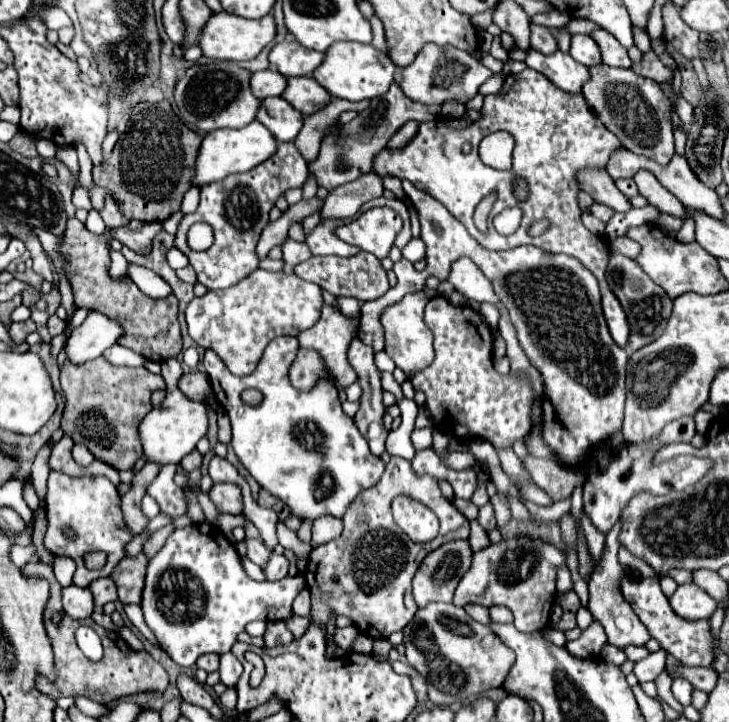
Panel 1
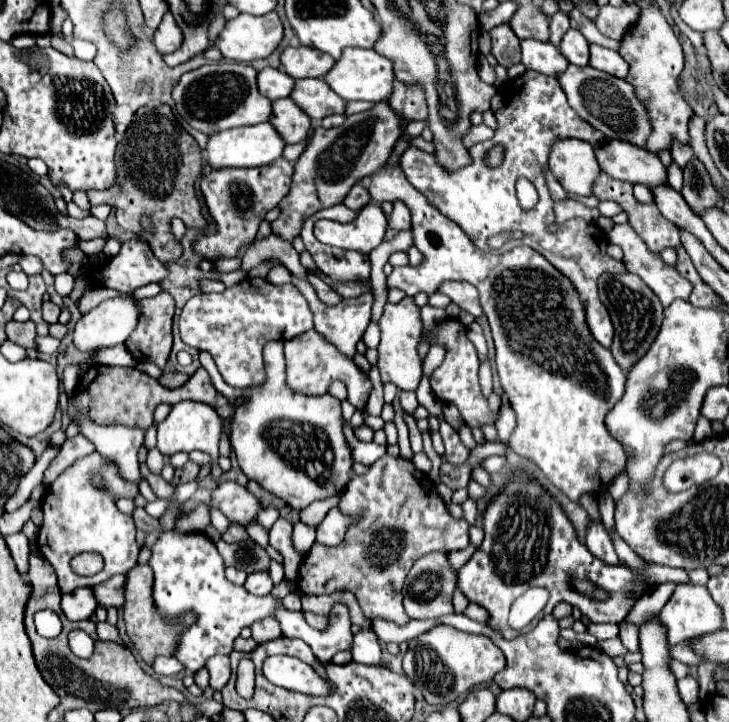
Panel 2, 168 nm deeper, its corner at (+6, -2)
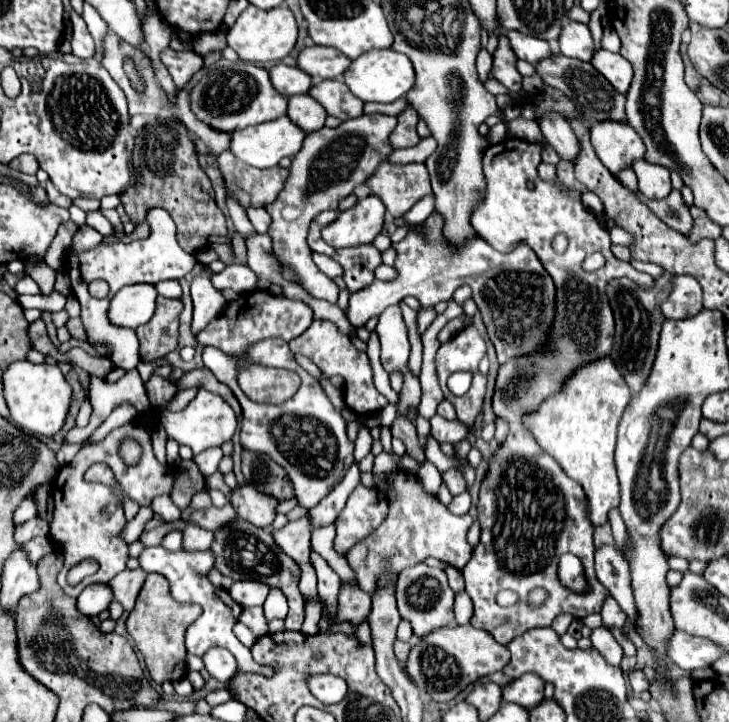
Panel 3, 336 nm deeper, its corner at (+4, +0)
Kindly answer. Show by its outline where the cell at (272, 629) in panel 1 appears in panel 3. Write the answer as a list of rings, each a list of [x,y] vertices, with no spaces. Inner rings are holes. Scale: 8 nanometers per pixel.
[[[254,606],[254,608],[244,608],[240,614],[240,622],[246,624],[256,638],[266,636],[268,634],[268,622],[264,618],[264,610],[262,606]]]

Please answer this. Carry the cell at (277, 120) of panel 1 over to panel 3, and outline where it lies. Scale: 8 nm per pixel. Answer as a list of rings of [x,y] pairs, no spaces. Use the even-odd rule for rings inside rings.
[[[298,94],[288,98],[288,118],[298,124],[304,132],[314,132],[324,126],[326,110],[310,94]]]

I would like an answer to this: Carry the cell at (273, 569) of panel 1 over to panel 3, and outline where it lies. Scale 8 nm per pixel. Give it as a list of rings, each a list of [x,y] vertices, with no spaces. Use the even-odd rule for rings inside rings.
[[[244,580],[244,582],[234,582],[228,588],[228,594],[238,602],[242,608],[248,606],[262,606],[266,596],[268,596],[268,586],[264,582],[254,582],[254,580]]]

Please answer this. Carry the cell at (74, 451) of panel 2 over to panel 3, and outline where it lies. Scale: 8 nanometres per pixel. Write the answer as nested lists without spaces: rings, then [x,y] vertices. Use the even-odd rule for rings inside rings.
[[[120,404],[112,410],[112,414],[106,418],[106,422],[92,434],[92,438],[86,442],[86,444],[92,444],[92,442],[100,442],[110,430],[134,420],[138,416],[138,410],[132,406],[132,404]]]

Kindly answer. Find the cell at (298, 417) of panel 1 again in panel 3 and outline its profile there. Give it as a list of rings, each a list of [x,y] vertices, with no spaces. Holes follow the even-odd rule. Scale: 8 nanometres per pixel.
[[[268,338],[268,340],[260,340],[254,346],[250,346],[250,350],[246,350],[246,354],[242,358],[230,358],[230,354],[222,354],[222,350],[218,348],[204,348],[204,366],[210,368],[210,372],[224,384],[230,386],[230,390],[236,394],[240,406],[242,406],[242,424],[240,424],[240,444],[246,450],[252,452],[260,452],[260,454],[268,454],[272,456],[272,460],[276,464],[280,464],[286,474],[290,476],[292,484],[294,484],[294,494],[298,498],[298,504],[304,506],[306,510],[314,508],[338,482],[344,480],[346,470],[350,468],[350,464],[354,462],[354,444],[348,440],[346,436],[346,422],[342,418],[342,414],[332,406],[332,402],[328,400],[328,396],[324,394],[324,390],[320,388],[318,380],[314,376],[310,376],[304,368],[298,366],[298,362],[294,360],[288,344],[280,338]],[[246,362],[254,362],[260,366],[274,366],[274,368],[288,368],[300,374],[302,378],[302,386],[300,390],[294,394],[294,398],[290,398],[290,406],[264,406],[264,404],[250,404],[250,398],[240,390],[238,386],[238,366],[244,366]]]

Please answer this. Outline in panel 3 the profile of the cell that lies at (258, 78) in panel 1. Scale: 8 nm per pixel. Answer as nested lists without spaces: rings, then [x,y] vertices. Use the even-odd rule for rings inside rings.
[[[278,64],[270,70],[270,78],[272,84],[278,92],[282,92],[284,96],[294,96],[294,94],[306,94],[312,86],[314,80],[300,68],[292,68],[286,64]]]

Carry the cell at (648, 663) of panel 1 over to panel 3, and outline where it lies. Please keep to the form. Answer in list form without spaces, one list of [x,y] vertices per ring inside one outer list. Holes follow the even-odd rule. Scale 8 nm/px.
[[[642,670],[630,672],[630,674],[628,674],[628,680],[630,680],[630,686],[632,686],[634,694],[640,694],[640,692],[648,690],[648,686],[650,686],[650,682],[648,682],[647,677]]]

